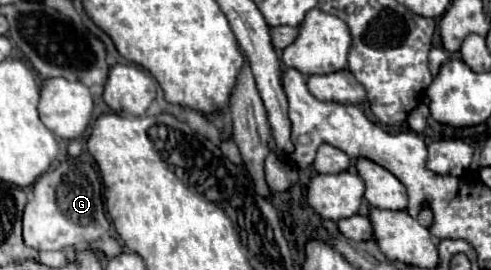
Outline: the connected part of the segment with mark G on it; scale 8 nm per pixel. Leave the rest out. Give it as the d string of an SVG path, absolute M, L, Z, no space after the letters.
M77 158L61 162L33 184L33 196L23 212L23 240L35 250L65 250L99 240L111 228L103 206L103 182L99 172Z

